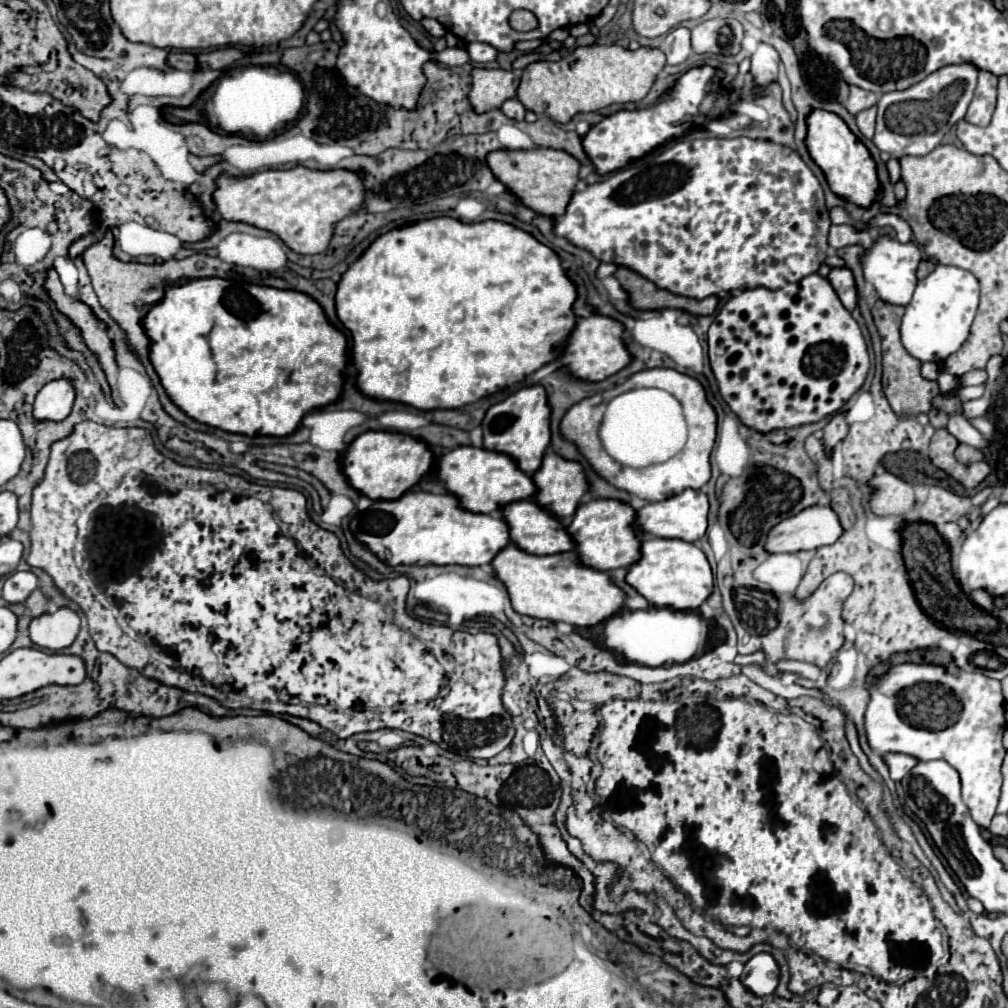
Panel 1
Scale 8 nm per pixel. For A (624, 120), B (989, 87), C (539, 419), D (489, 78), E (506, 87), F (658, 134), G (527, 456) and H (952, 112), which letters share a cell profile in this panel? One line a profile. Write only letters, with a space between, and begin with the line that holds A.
A F
B
C G
D E
H

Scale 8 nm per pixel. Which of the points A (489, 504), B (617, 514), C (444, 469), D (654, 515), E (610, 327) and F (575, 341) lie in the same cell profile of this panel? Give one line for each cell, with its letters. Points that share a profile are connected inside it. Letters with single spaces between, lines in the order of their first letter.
A C
B
D
E F

